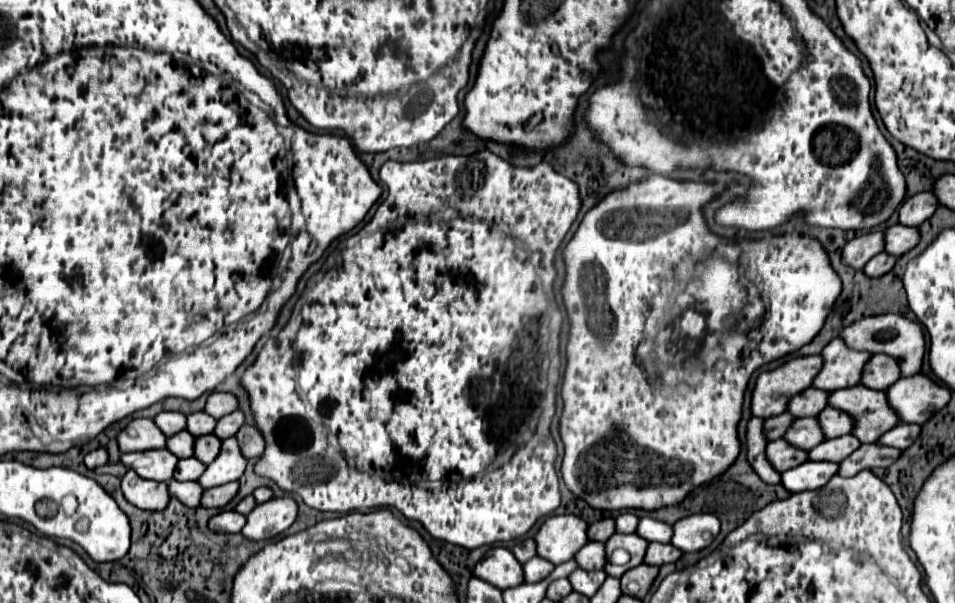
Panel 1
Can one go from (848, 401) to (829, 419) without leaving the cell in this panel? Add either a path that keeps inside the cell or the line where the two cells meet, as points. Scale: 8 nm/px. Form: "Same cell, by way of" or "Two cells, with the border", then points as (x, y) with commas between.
Two cells, with the border (829, 405), (833, 406), (834, 408), (839, 408), (840, 410), (844, 410), (844, 412), (853, 415), (855, 420), (855, 426), (852, 433)

